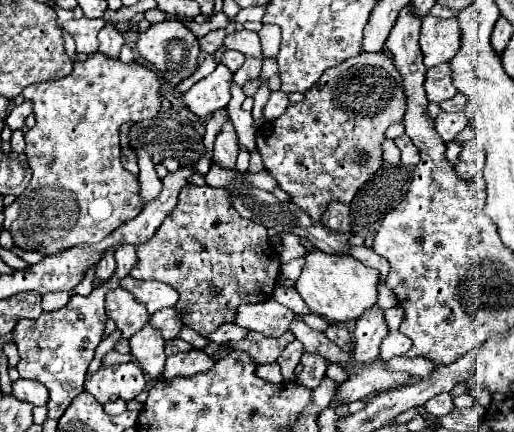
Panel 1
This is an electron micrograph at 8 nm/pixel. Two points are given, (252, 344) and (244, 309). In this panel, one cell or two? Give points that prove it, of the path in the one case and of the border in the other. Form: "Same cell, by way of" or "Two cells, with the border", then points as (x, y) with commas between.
Two cells, with the border (248, 332), (255, 331), (268, 337), (279, 338), (285, 332), (290, 331)

